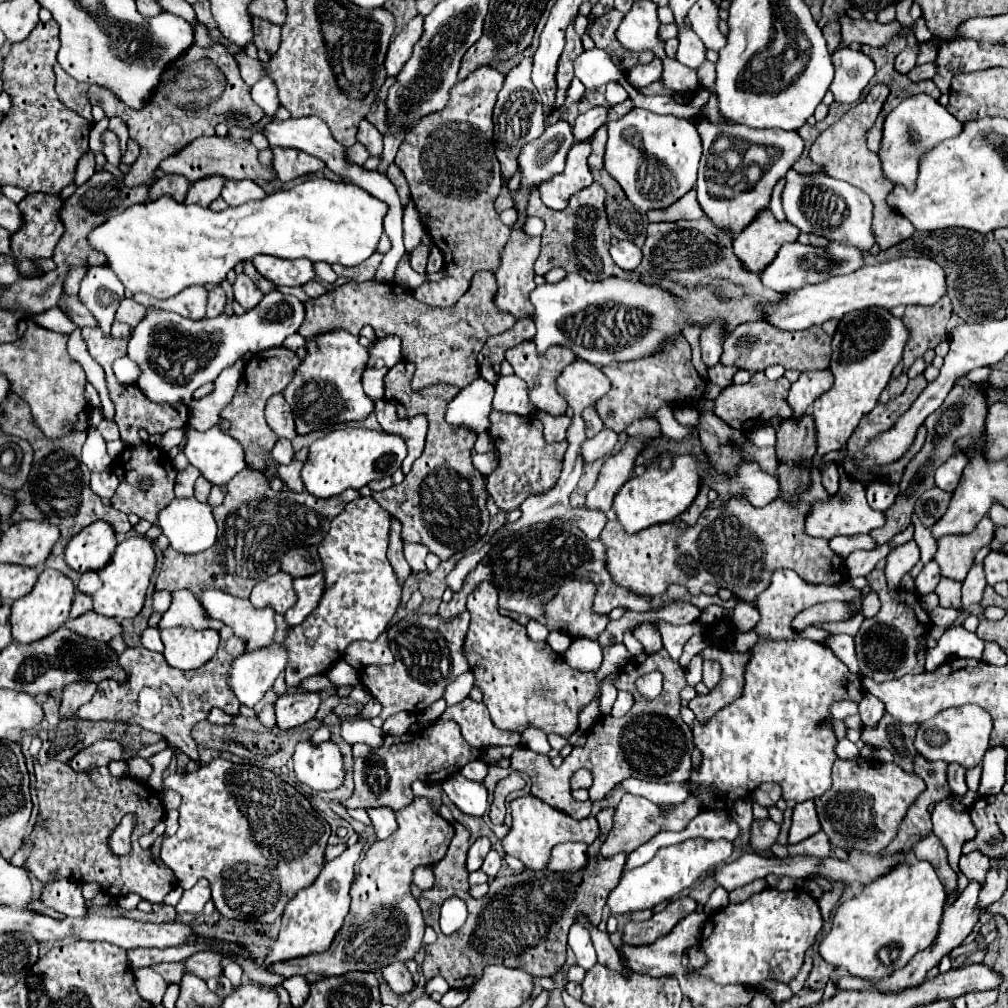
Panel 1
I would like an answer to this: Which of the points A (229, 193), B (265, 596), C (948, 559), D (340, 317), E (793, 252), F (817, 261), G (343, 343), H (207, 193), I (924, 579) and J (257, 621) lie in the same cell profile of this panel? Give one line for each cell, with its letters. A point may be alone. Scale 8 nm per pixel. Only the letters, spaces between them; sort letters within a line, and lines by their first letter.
A
B
C
D
E F
G
H
I
J

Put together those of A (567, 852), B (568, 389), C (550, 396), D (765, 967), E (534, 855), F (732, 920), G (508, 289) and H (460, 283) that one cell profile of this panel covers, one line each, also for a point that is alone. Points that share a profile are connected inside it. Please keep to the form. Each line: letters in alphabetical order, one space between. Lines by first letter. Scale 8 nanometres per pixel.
A
B
C
D F
E
G
H

